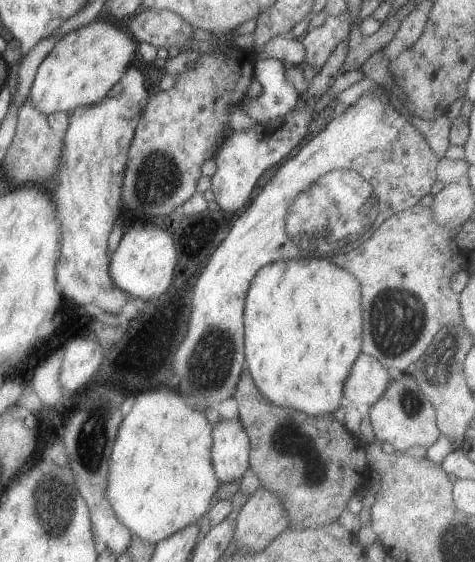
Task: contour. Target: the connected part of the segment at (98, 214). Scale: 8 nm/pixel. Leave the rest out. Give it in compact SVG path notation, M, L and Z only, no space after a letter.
M131 65L115 87L103 99L100 99L98 104L78 107L69 115L68 126L64 133L62 157L58 167L57 187L53 191L62 237L61 257L56 267L56 283L59 283L61 287L60 294L65 299L71 299L77 306L95 305L103 312L112 313L115 316L119 315L121 309L134 299L131 294L121 290L112 281L107 241L115 225L120 223L124 216L122 211L124 171L136 127L139 125L143 108L150 98L143 81L143 73Z

